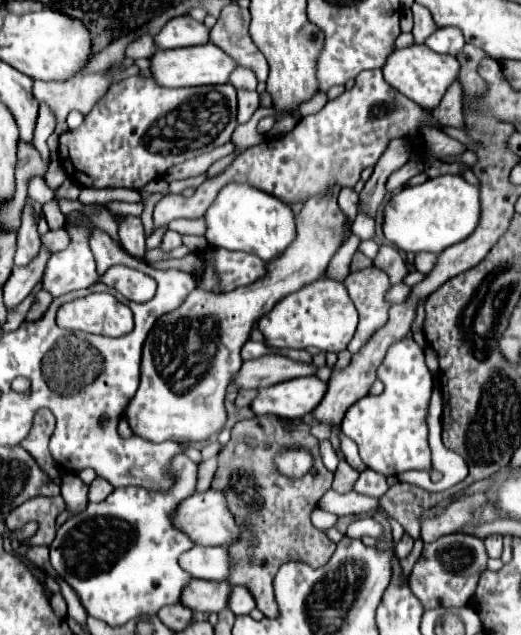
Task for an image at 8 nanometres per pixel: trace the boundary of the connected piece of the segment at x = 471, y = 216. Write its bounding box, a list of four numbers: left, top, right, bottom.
[383,174,481,252]

